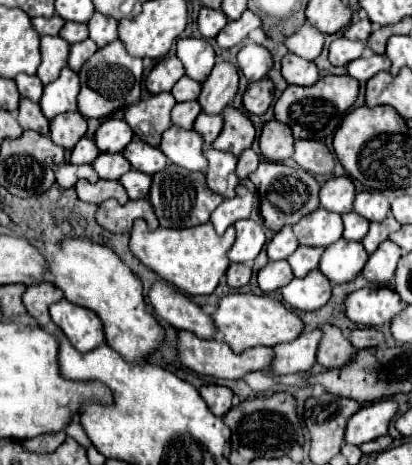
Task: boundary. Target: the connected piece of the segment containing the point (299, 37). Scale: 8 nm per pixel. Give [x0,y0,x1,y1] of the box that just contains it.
[285,23,323,61]

